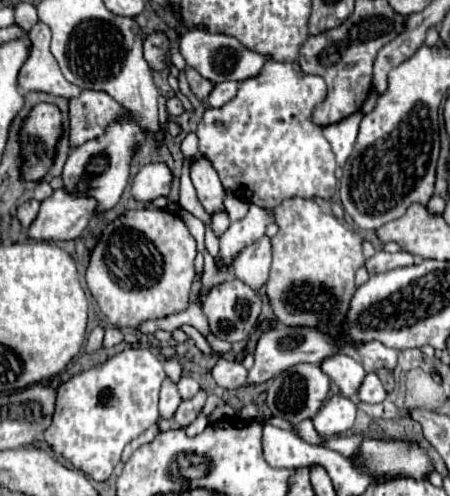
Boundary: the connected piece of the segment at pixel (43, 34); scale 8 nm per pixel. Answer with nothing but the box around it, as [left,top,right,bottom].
[18,22,80,98]

